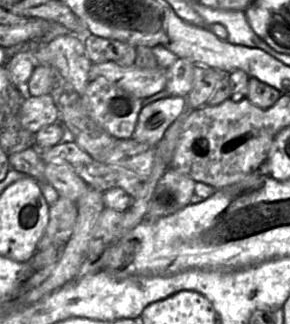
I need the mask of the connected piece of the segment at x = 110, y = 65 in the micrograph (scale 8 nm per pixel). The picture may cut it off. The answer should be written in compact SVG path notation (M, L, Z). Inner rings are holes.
M114 62L93 63L90 81L102 77L109 83L131 93L137 98L147 98L165 89L166 68L144 69L135 66L120 66Z

